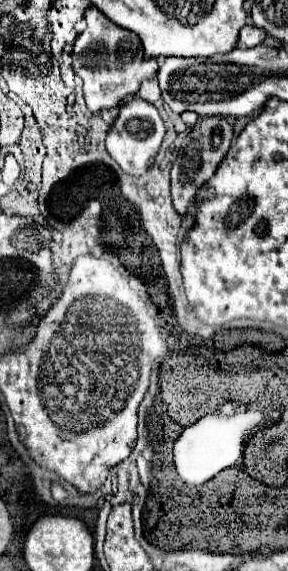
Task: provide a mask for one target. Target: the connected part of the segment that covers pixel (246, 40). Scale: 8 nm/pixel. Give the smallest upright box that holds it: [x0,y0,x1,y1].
[238,26,266,48]

